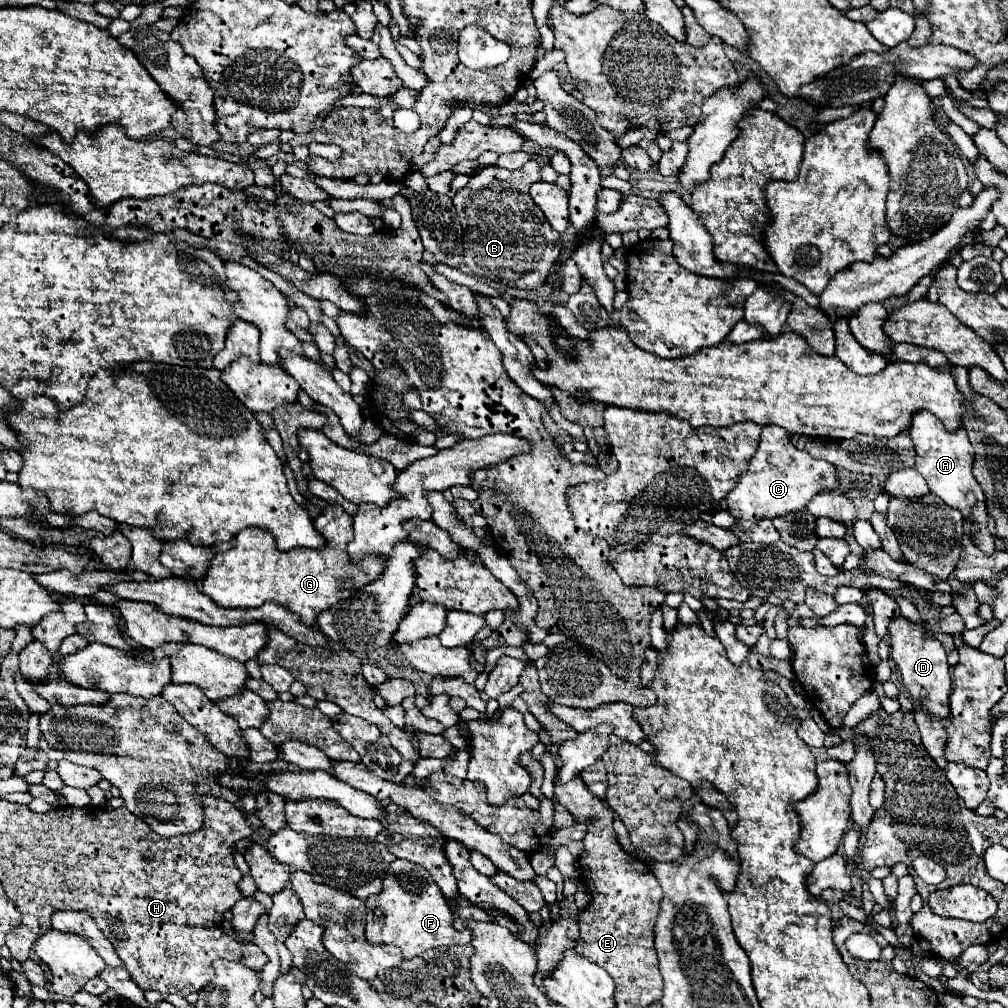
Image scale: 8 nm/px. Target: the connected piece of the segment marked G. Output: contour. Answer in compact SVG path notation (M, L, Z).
M327 505L315 518L317 531L327 539L325 549L291 549L277 551L269 531L241 531L235 547L217 553L201 579L201 593L209 595L219 607L261 607L265 601L275 601L299 617L307 627L317 627L317 615L333 607L341 599L349 599L359 587L373 581L385 567L383 559L363 559L357 565L349 563L347 545L353 537L353 519L339 507Z

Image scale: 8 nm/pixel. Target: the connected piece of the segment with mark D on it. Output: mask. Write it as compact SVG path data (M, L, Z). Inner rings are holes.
M903 617L889 623L889 643L891 643L891 657L897 663L903 685L911 693L915 705L919 709L925 709L927 715L933 715L935 719L949 719L949 695L951 695L951 675L947 665L947 653L943 645L933 639L933 631L927 625L913 625L905 621Z

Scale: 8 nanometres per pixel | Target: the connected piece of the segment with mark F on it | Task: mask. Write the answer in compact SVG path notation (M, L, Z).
M395 859L385 877L385 887L379 895L369 895L367 905L367 927L365 937L371 945L389 943L403 951L405 959L413 959L433 947L469 945L471 931L457 931L453 927L453 913L441 895L431 875L417 863L407 859Z

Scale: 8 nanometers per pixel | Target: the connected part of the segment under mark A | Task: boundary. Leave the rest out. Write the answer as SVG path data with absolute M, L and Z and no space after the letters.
M915 411L911 417L911 431L909 431L915 451L917 451L917 471L925 477L931 493L941 497L949 507L959 509L963 517L973 515L979 523L979 533L973 533L975 545L981 551L987 551L991 555L995 551L993 537L987 531L987 507L985 507L985 493L977 479L973 477L973 445L967 437L965 427L959 427L957 431L947 431L945 425L931 415L929 411Z

